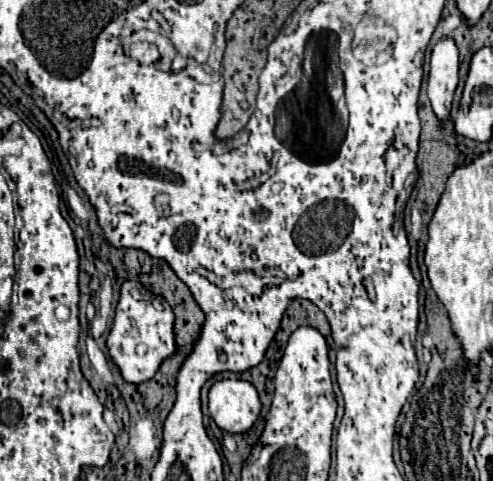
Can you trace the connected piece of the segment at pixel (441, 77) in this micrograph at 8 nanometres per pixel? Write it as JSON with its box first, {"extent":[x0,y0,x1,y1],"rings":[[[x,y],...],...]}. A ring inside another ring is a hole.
{"extent":[427,39,459,119],"rings":[[[441,39],[433,47],[431,53],[431,71],[429,71],[429,85],[427,93],[433,105],[433,111],[439,119],[449,117],[453,91],[457,87],[457,71],[459,71],[459,51],[453,39]]]}

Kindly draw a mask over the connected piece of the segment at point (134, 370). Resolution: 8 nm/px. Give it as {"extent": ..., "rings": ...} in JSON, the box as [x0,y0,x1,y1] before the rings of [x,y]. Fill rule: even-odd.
{"extent":[107,281,177,383],"rings":[[[125,281],[121,285],[113,325],[107,339],[107,349],[111,361],[119,367],[121,375],[129,383],[143,383],[149,381],[157,369],[161,367],[163,359],[177,353],[177,343],[163,343],[163,333],[175,335],[175,315],[173,309],[157,309],[149,297],[145,297],[145,287],[137,281]],[[163,321],[167,321],[163,325]],[[161,337],[161,341],[159,341]]]}

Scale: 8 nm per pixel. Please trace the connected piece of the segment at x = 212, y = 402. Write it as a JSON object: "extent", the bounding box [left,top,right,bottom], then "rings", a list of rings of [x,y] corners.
{"extent":[209,379,261,431],"rings":[[[221,379],[213,383],[209,389],[209,413],[223,431],[249,431],[261,413],[255,385],[243,379]]]}

